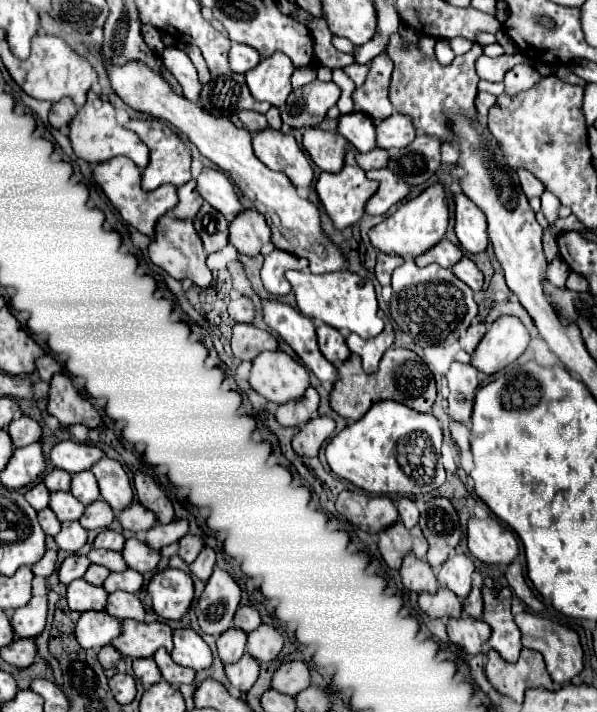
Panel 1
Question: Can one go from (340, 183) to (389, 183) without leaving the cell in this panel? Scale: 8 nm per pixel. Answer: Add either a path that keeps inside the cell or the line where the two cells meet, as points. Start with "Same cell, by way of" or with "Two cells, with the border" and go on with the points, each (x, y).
Two cells, with the border (365, 172), (368, 179), (379, 183), (378, 190), (366, 203), (365, 214)

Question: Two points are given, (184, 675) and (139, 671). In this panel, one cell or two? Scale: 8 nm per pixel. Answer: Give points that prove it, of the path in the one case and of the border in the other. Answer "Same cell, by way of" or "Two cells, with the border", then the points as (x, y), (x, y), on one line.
Two cells, with the border (153, 657), (154, 661), (156, 661), (156, 663), (158, 664), (158, 669), (160, 669), (160, 673), (162, 673), (163, 680)

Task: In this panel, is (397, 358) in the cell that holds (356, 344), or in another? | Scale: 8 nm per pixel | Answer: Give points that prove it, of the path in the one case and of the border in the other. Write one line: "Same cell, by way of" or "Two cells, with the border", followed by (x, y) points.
Two cells, with the border (351, 354), (361, 357), (361, 364), (366, 373), (375, 373), (379, 369), (384, 353), (396, 344)

